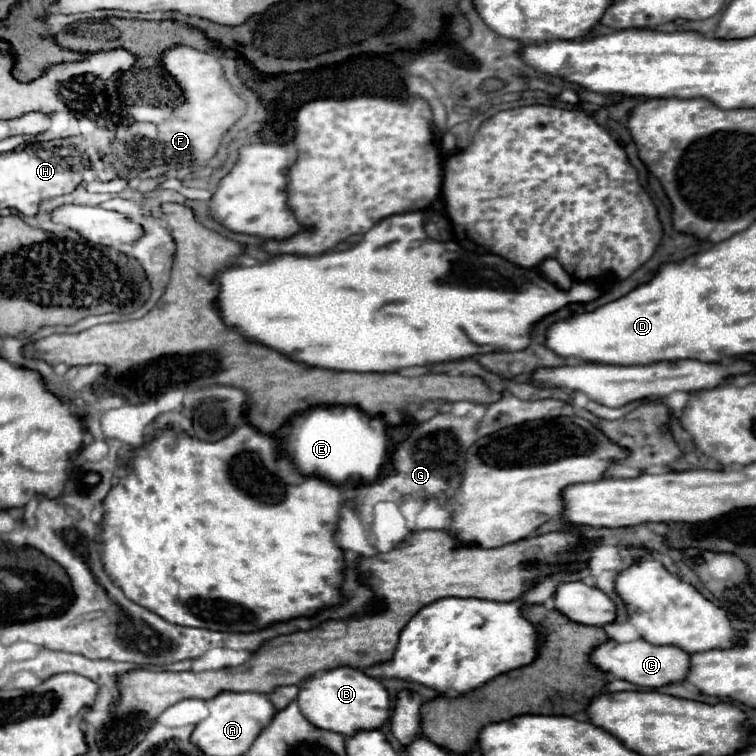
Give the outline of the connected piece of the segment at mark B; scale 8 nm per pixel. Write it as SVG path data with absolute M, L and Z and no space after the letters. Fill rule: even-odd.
M337 667L309 677L299 691L297 705L301 713L319 729L351 737L355 729L381 729L391 717L391 701L387 689L373 677L353 667Z

